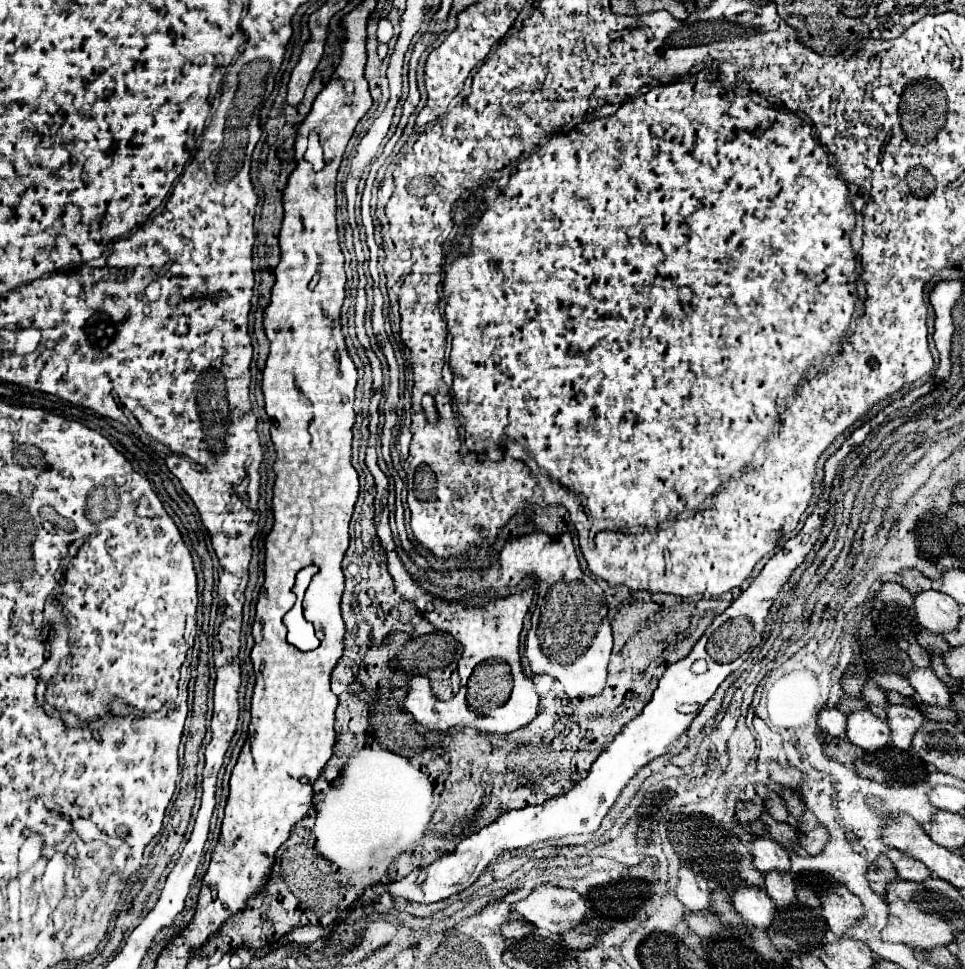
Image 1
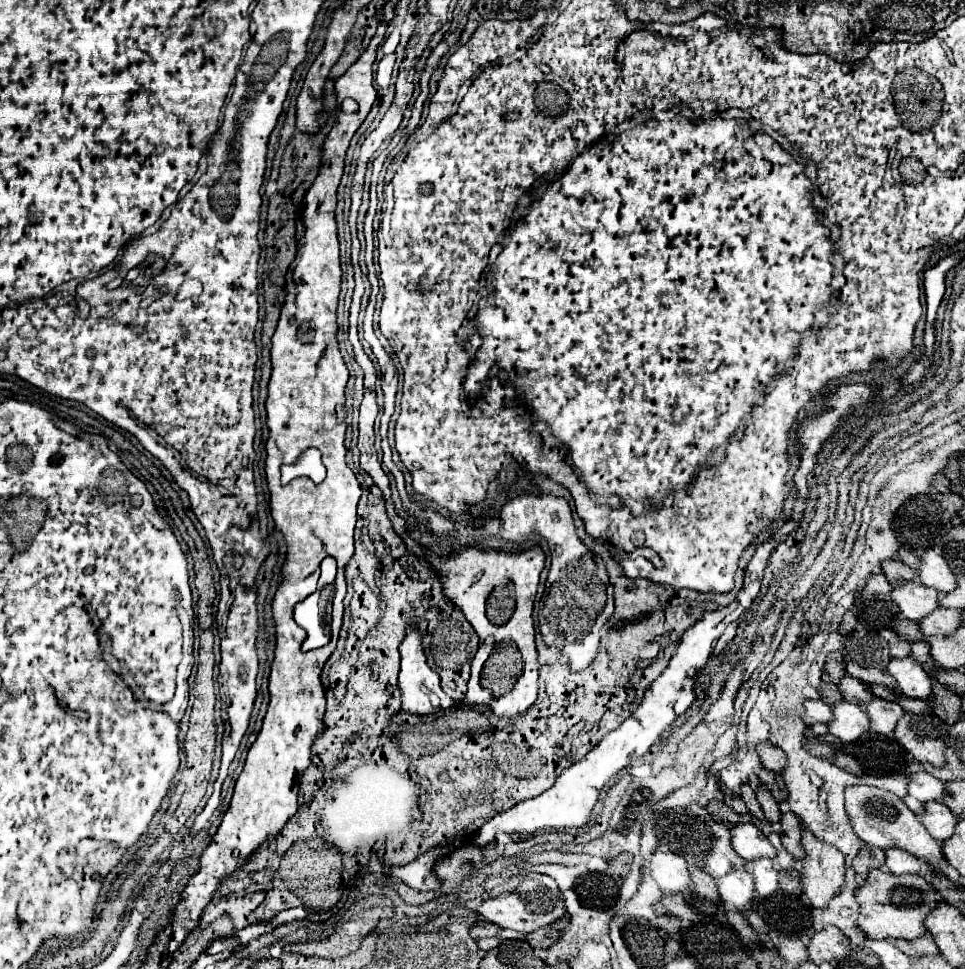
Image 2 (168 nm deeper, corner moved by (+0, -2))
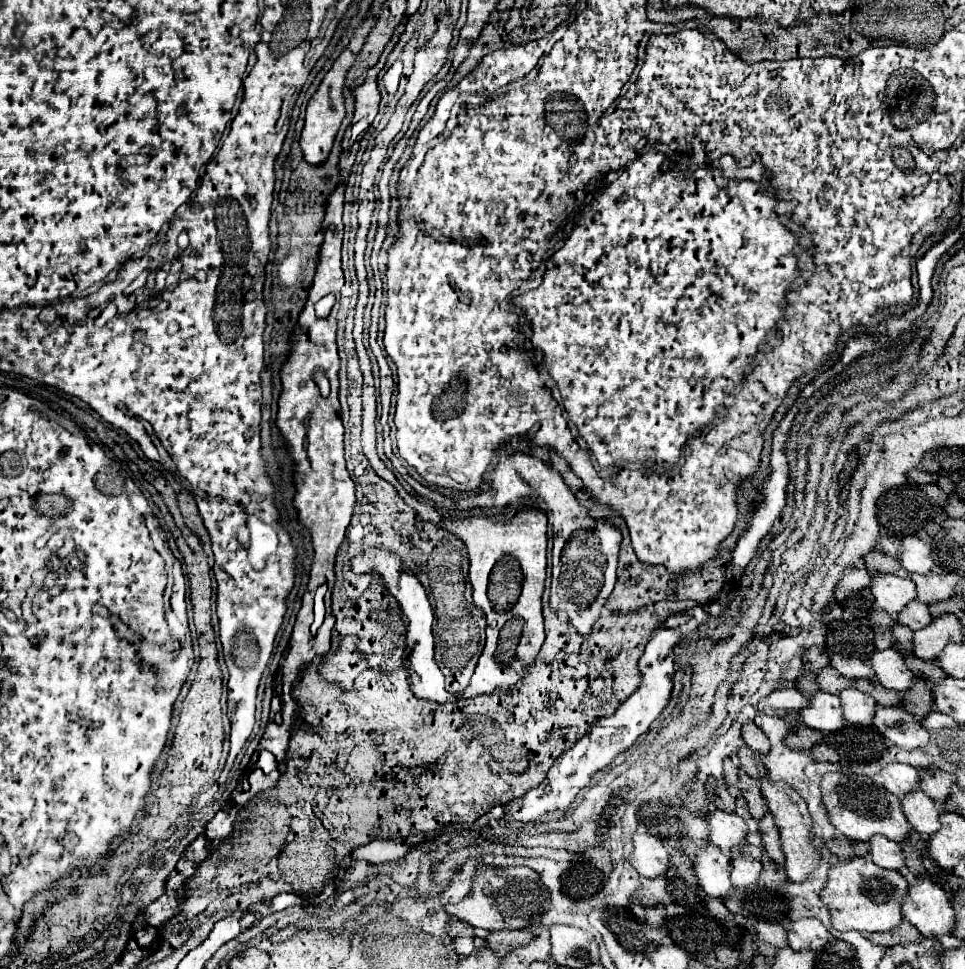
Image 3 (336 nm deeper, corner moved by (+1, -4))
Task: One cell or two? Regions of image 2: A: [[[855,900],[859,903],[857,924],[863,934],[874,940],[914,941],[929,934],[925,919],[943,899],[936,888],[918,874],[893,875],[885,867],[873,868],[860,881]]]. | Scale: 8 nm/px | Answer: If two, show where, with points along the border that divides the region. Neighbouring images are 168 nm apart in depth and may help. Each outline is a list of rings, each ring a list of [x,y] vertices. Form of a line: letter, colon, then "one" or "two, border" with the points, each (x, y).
A: one

